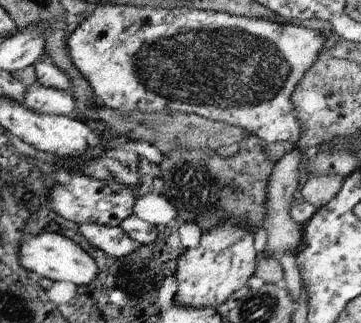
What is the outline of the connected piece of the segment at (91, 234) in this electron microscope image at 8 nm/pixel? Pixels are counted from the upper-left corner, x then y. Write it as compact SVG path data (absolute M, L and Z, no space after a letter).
M94 222L76 225L78 233L86 238L94 248L100 248L104 254L112 258L126 256L137 250L139 246L122 231L120 226L110 227L94 224Z

